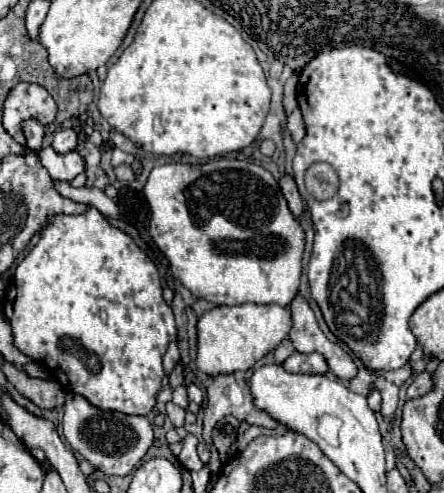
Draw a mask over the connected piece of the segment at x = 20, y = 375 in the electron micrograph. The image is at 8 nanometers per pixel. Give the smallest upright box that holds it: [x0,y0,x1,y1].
[1,362,65,410]

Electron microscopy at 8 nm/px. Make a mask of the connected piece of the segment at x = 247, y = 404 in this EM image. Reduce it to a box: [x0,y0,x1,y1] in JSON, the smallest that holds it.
[203,374,281,474]

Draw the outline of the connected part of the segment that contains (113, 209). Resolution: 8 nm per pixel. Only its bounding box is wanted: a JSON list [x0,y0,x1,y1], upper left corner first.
[55,182,121,218]

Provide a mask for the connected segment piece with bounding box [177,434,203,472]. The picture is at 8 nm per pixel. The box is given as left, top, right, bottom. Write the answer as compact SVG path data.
M189 434L189 436L183 440L183 450L181 450L181 454L177 456L177 460L179 460L189 472L199 470L199 468L203 466L203 462L201 462L199 456L197 456L197 444L199 444L197 436L195 436L195 434Z

